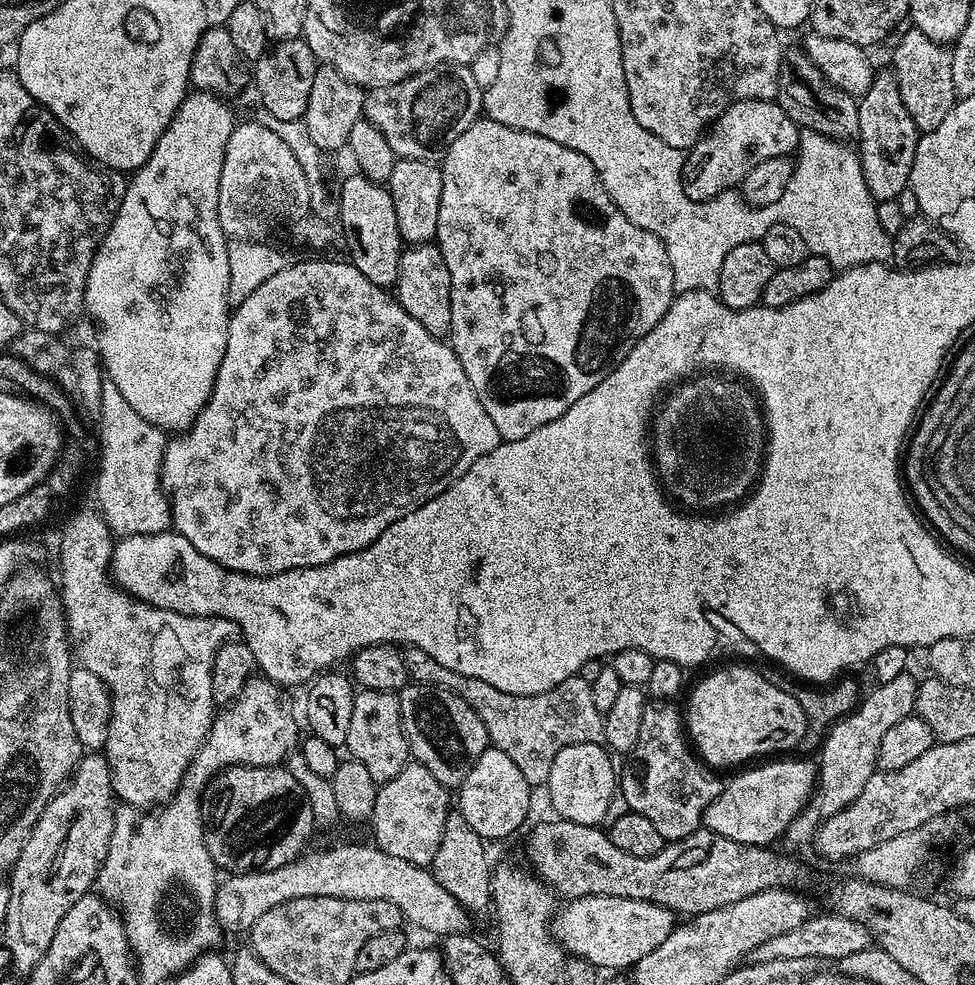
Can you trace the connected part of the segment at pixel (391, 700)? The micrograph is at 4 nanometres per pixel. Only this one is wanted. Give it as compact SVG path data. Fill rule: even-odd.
M369 688L355 693L346 752L351 759L362 762L362 766L366 766L370 778L374 778L377 785L386 783L404 769L404 765L409 763L410 753L408 739L402 726L400 698L397 693Z

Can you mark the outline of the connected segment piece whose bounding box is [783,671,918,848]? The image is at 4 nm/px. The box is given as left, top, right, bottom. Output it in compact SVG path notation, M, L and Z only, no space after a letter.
M907 671L899 674L898 678L891 679L885 684L877 683L872 693L865 695L857 703L855 709L847 716L836 721L828 729L818 749L818 771L816 786L812 790L812 797L808 800L803 810L790 822L784 831L783 839L788 840L792 848L800 848L803 844L811 845L816 839L816 832L838 810L850 806L858 794L870 782L870 778L878 770L878 746L882 737L896 725L902 718L913 715L916 706L917 677L910 676Z

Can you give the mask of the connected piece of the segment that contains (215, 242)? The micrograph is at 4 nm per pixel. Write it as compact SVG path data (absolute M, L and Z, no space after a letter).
M203 90L189 91L180 103L180 109L174 114L170 126L158 138L150 158L141 168L131 173L124 189L124 201L105 234L100 248L94 254L90 274L86 278L84 287L84 307L87 315L92 315L94 323L100 327L100 348L98 355L103 365L107 379L118 386L122 398L146 418L154 426L164 429L168 434L179 434L186 428L191 428L198 414L212 397L212 387L218 374L218 366L222 362L222 354L226 354L226 334L228 333L228 317L230 305L228 303L228 287L230 286L230 258L228 257L228 237L218 222L218 182L222 178L222 158L226 154L226 142L230 142L230 134L234 127L232 112L225 101L214 92Z

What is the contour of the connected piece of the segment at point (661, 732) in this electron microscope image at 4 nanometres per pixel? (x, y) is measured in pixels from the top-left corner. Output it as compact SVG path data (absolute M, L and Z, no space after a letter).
M656 702L645 707L638 742L627 757L628 765L622 768L618 776L618 792L621 797L624 795L624 800L628 803L625 805L631 811L642 814L642 818L649 820L657 828L658 834L662 834L665 842L686 838L702 827L706 810L710 802L718 798L722 787L722 780L715 776L717 773L711 767L706 766L690 747L690 740L686 735L685 717L681 709L679 712L675 708L676 706L672 702Z

